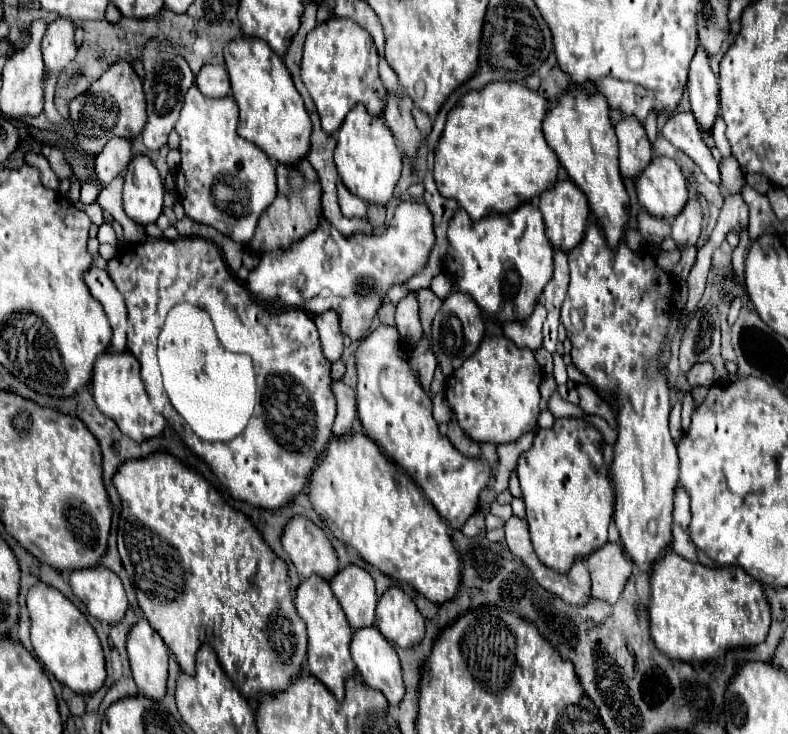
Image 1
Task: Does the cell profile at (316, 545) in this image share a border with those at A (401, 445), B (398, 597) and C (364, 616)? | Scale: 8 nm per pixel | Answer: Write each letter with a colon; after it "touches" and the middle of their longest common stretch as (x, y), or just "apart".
A: apart
B: apart
C: touches (334, 575)

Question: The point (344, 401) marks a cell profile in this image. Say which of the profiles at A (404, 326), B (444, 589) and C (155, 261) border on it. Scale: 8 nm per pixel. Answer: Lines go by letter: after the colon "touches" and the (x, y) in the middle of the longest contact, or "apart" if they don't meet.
A: apart
B: touches (347, 436)
C: touches (336, 408)

